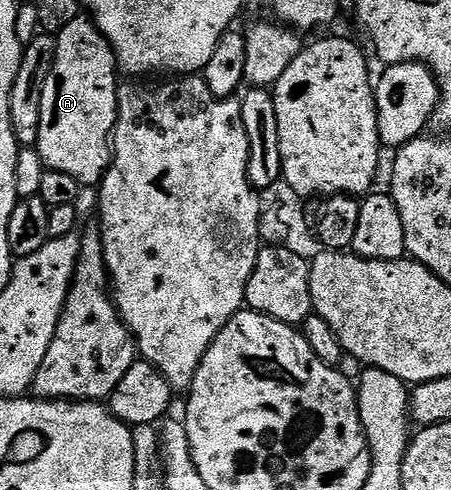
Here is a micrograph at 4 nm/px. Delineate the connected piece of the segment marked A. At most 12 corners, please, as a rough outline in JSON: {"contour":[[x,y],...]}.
{"contour":[[89,16],[57,31],[36,149],[96,187],[119,67]]}

